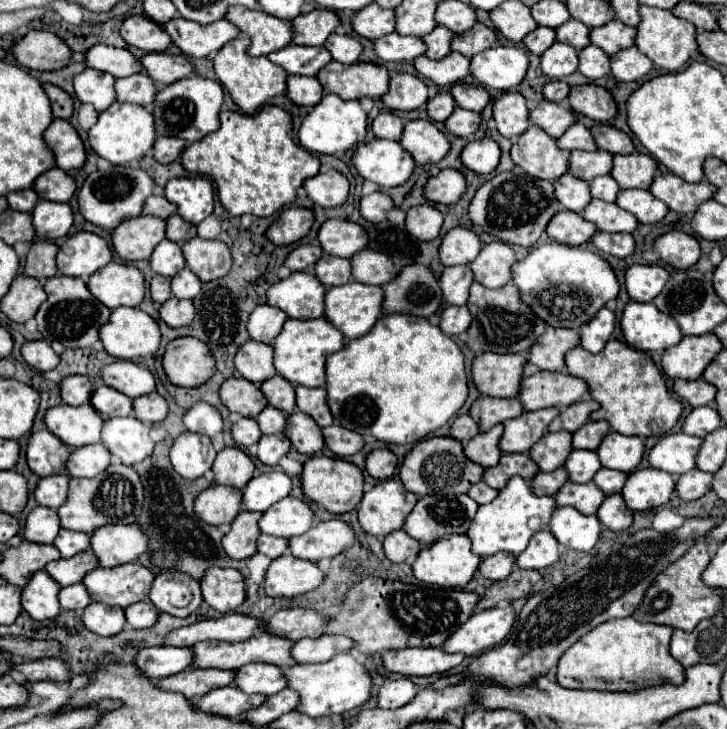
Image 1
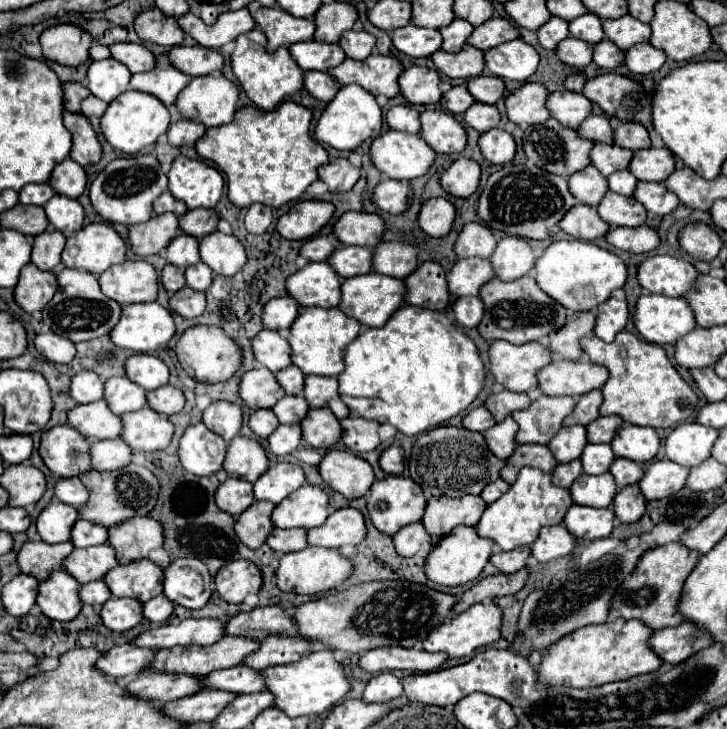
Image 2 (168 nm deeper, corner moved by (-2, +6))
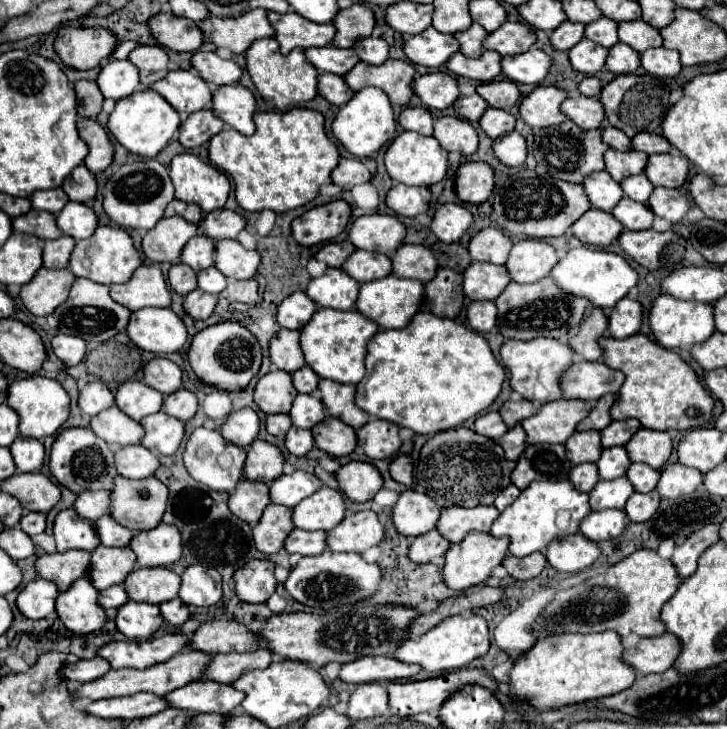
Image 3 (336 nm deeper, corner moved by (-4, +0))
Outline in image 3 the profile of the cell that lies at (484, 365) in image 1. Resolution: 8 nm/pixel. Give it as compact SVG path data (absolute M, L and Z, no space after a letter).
M545 337L529 339L529 341L509 339L501 347L501 359L511 373L513 391L517 391L525 399L541 403L541 405L563 399L561 375L567 371L567 367L573 365L573 355L575 353L567 343L561 343L557 339L545 339Z

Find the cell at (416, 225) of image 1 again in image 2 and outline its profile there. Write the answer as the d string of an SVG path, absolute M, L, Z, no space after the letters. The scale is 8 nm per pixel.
M445 197L429 199L421 205L417 221L427 235L445 237L451 231L451 225L455 221L455 207Z

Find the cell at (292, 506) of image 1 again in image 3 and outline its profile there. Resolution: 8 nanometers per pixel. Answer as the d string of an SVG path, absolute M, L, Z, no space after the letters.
M323 487L311 497L303 499L295 509L293 509L293 523L299 529L307 531L317 531L317 529L331 529L333 525L341 523L345 517L345 501L341 491L335 491L331 487Z

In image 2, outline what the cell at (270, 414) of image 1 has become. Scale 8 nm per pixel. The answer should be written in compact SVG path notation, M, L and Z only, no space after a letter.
M285 395L275 407L273 413L277 415L279 423L283 425L291 425L291 423L299 423L305 413L309 411L309 403L303 397L295 397L295 395Z

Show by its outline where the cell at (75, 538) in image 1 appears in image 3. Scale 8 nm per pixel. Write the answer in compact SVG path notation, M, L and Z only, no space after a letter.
M113 517L97 519L95 529L101 539L101 545L105 545L105 547L127 547L129 541L135 537L133 529L113 521Z

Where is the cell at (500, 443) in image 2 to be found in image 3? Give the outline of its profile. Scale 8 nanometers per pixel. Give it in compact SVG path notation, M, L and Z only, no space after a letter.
M521 425L509 429L501 439L499 439L499 445L503 447L505 451L505 457L511 459L511 461L517 461L519 455L525 451L527 443L525 443L525 431Z

